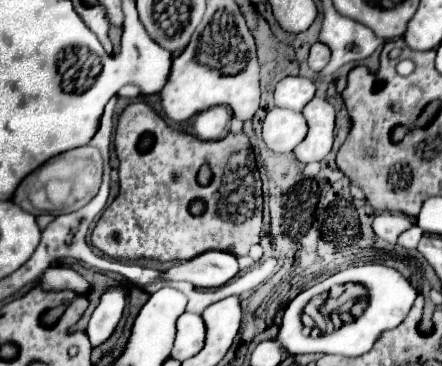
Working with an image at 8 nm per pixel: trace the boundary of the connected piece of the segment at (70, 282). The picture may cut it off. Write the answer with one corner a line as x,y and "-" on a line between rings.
52,266
48,268
42,278
38,280
38,284
42,284
44,290
74,290
74,292
80,292
84,294
88,290
88,282
78,274
74,272
72,268
64,268
64,266

